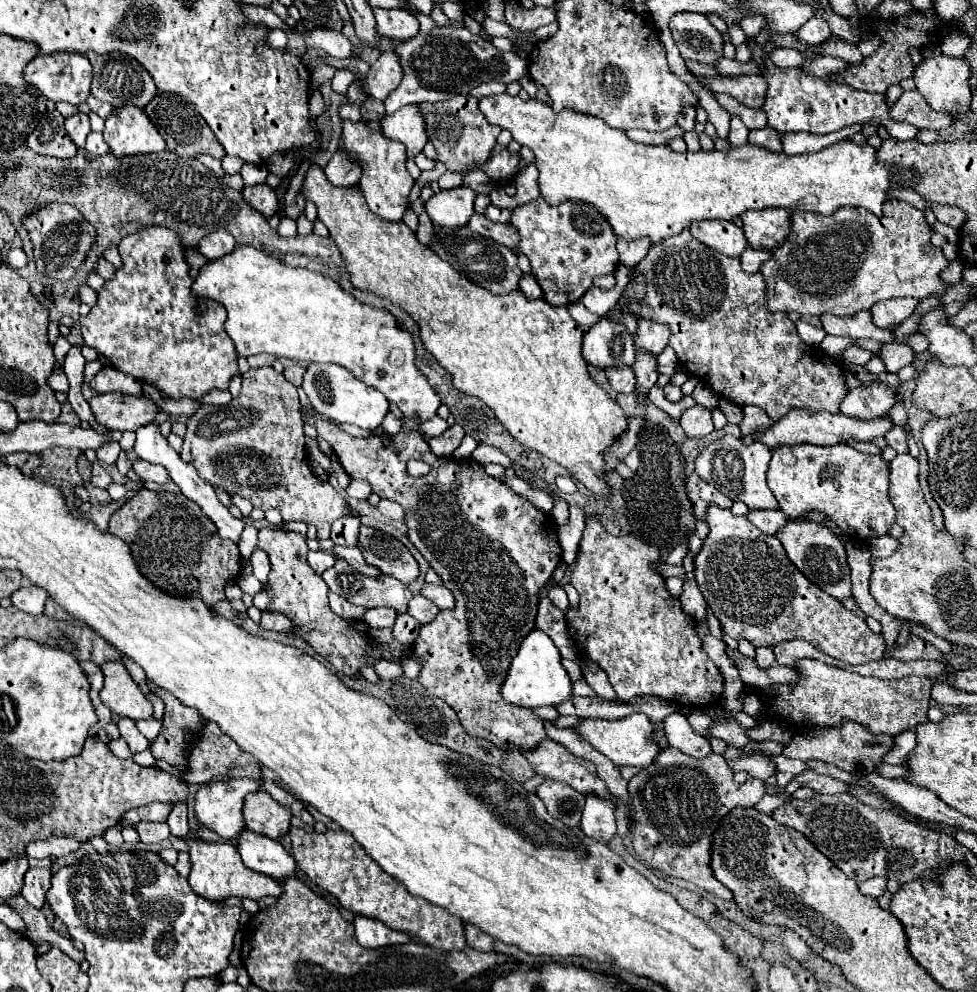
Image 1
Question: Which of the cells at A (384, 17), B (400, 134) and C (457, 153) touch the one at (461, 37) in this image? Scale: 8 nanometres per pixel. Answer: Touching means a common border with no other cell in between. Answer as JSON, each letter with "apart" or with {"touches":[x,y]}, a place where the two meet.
{"A":{"touches":[410,38]},"B":{"touches":[401,106]},"C":{"touches":[444,99]}}

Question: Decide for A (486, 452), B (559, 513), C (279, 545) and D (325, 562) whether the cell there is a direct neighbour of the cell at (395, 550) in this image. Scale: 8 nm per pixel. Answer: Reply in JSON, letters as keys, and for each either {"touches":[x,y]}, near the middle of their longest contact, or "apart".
{"A":"apart","B":"apart","C":"apart","D":"apart"}

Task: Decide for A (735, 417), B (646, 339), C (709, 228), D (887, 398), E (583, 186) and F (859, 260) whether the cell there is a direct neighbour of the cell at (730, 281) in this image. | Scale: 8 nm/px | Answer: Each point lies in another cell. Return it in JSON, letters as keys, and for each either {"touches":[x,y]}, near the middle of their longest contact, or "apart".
{"A":{"touches":[731,400]},"B":{"touches":[661,325]},"C":{"touches":[708,246]},"D":{"touches":[842,400]},"E":{"touches":[671,236]},"F":{"touches":[767,297]}}

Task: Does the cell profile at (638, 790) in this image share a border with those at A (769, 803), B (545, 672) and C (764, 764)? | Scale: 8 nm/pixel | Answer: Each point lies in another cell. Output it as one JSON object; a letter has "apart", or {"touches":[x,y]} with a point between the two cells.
{"A":{"touches":[760,800]},"B":"apart","C":{"touches":[728,767]}}

